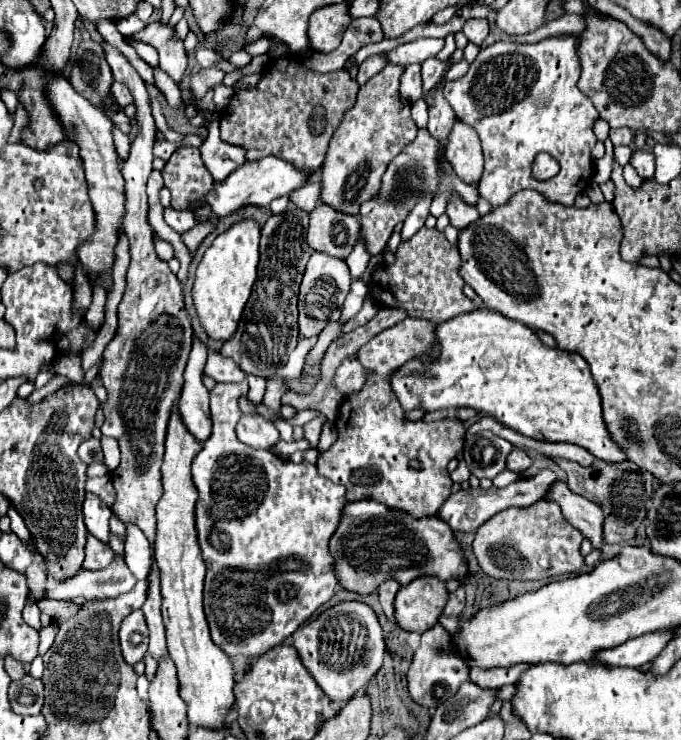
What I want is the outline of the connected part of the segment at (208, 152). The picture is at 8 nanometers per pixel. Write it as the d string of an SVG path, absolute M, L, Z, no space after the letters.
M218 110L213 112L209 135L207 135L205 143L201 145L203 163L211 171L215 181L223 181L229 173L233 173L237 167L241 167L247 161L243 147L235 147L231 143L221 141L221 137L219 137L220 114Z

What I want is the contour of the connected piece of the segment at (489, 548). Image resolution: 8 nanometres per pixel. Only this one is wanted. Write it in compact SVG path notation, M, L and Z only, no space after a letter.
M541 499L523 509L505 509L501 513L493 515L493 519L485 521L475 533L473 553L475 553L483 573L487 573L495 579L551 579L551 577L575 573L585 567L585 559L579 553L581 541L583 541L583 535L565 521L559 505Z

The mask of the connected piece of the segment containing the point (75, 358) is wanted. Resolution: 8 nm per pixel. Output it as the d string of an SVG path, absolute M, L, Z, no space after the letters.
M58 355L53 362L56 373L67 375L69 381L81 383L83 371L81 371L81 357L79 355Z

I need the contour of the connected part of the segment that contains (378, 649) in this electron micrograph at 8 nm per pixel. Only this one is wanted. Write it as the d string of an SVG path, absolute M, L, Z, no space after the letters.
M343 601L325 609L315 621L299 627L293 633L293 639L303 665L333 701L349 701L357 691L365 689L369 679L379 671L387 651L385 635L375 611L357 601Z

